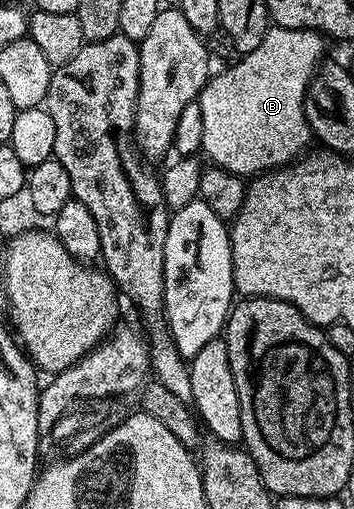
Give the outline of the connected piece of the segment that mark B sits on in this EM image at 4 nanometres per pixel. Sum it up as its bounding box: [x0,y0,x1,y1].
[197,26,324,177]

